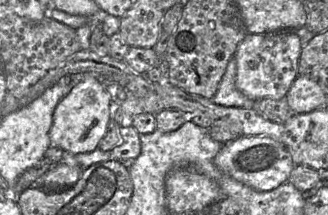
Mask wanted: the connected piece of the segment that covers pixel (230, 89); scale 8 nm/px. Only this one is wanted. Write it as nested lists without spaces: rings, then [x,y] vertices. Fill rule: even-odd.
[[[235,53],[227,65],[218,90],[212,100],[221,106],[252,109],[256,102],[237,89],[236,74],[237,61]]]

